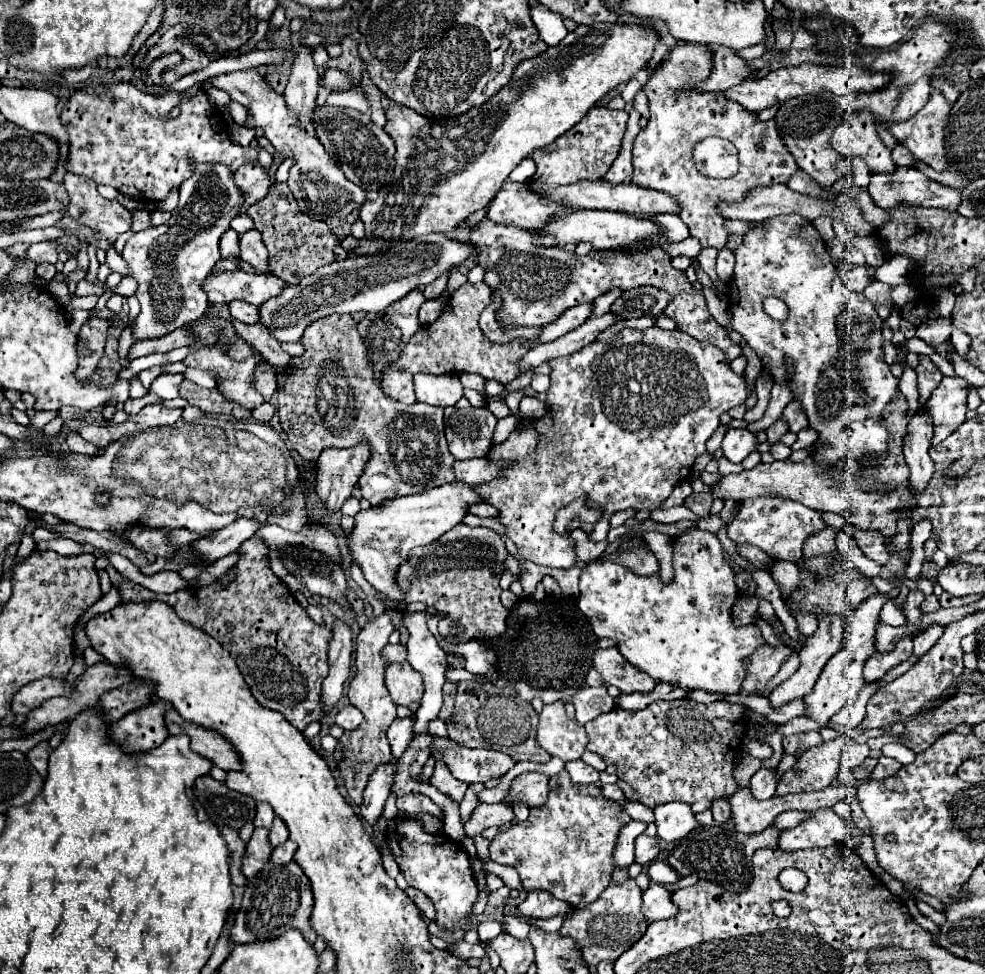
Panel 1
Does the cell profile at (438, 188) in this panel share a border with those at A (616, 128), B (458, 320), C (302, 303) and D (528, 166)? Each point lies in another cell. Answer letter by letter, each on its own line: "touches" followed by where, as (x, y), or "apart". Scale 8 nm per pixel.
A: touches (564, 133)
B: apart
C: touches (366, 255)
D: touches (516, 166)

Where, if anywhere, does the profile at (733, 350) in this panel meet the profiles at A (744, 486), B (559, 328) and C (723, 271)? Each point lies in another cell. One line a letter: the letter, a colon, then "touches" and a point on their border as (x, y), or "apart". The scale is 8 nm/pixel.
A: apart
B: touches (567, 310)
C: apart

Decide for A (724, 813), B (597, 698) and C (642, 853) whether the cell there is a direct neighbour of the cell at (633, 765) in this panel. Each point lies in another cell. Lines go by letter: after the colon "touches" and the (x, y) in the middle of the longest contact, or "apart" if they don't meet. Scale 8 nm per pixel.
A: touches (717, 798)
B: touches (600, 714)
C: apart

